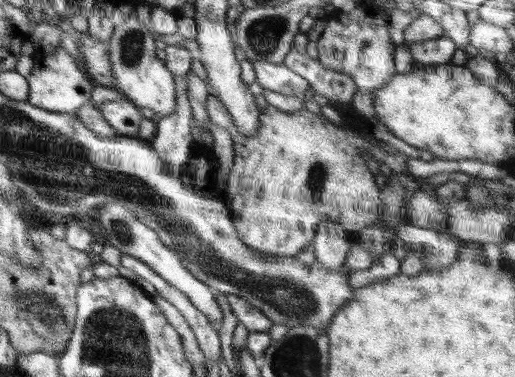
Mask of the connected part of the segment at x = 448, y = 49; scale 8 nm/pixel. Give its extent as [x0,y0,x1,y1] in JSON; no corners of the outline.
[406,37,457,64]

